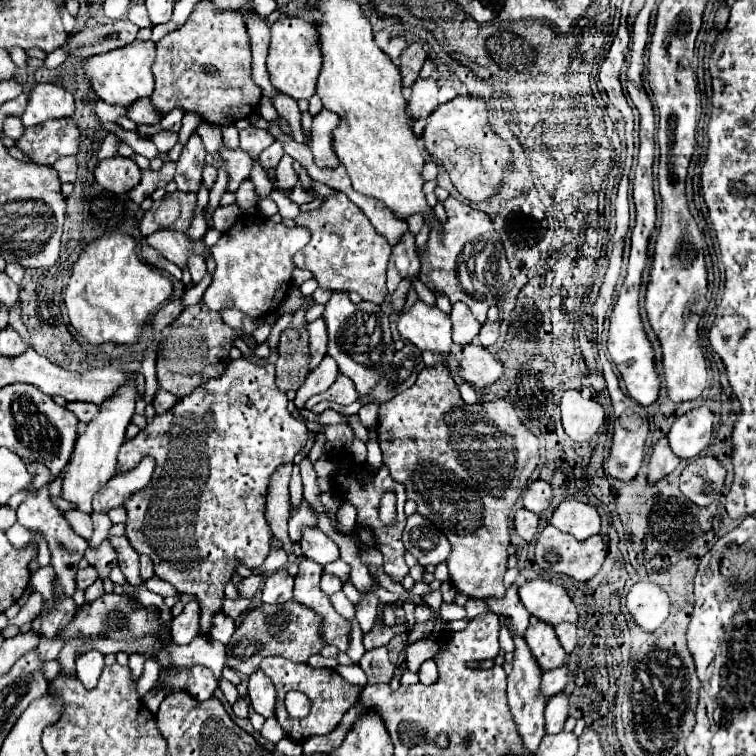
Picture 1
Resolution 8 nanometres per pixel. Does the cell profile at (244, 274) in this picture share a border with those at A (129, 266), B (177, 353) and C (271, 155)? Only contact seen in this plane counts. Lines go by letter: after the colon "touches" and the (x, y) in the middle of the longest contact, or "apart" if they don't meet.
A: apart
B: touches (210, 308)
C: apart

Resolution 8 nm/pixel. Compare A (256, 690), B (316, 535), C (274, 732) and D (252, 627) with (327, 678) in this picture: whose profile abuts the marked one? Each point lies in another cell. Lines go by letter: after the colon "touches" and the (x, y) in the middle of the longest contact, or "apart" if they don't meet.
A: touches (273, 686)
B: apart
C: touches (280, 725)
D: touches (282, 657)

